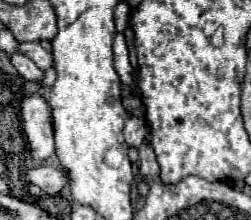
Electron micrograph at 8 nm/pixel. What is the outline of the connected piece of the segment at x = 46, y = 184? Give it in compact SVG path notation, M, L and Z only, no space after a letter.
M47 165L25 169L23 177L31 185L41 187L49 195L57 195L61 191L61 187L67 185L67 175L63 175L63 171L59 171L57 167L47 167Z

